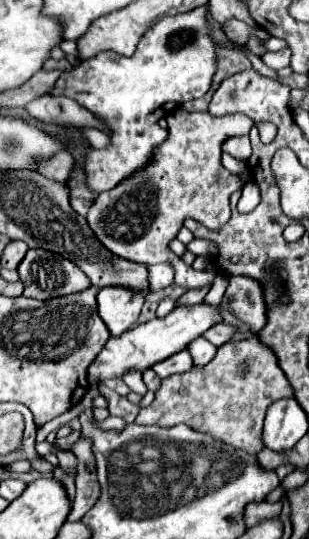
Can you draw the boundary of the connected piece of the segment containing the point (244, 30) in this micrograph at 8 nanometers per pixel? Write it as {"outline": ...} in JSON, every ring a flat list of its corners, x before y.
{"outline":[[230,19,230,21,222,23,222,29,224,29,228,39,232,39,232,41,236,41,240,45,244,45,252,35,256,35,260,39,268,39,268,35,260,27,252,27,248,23,244,23,244,21,238,21,238,19]]}

